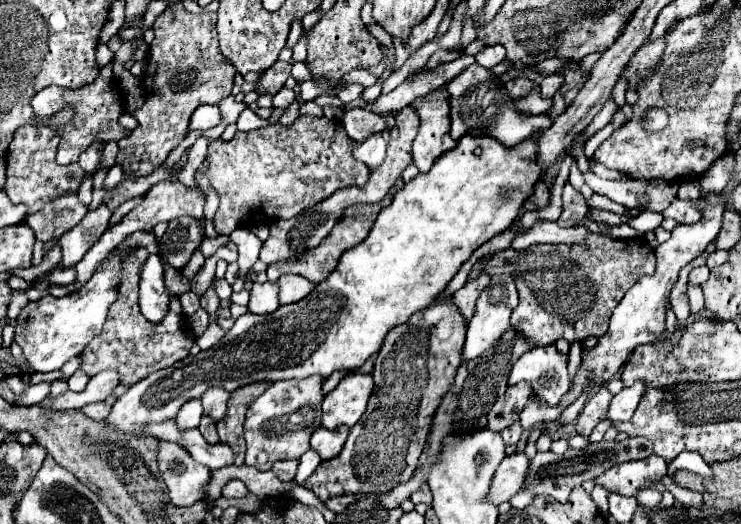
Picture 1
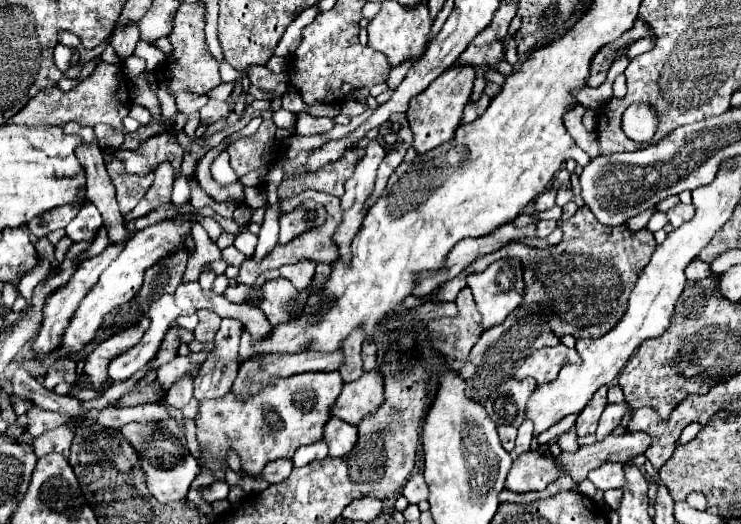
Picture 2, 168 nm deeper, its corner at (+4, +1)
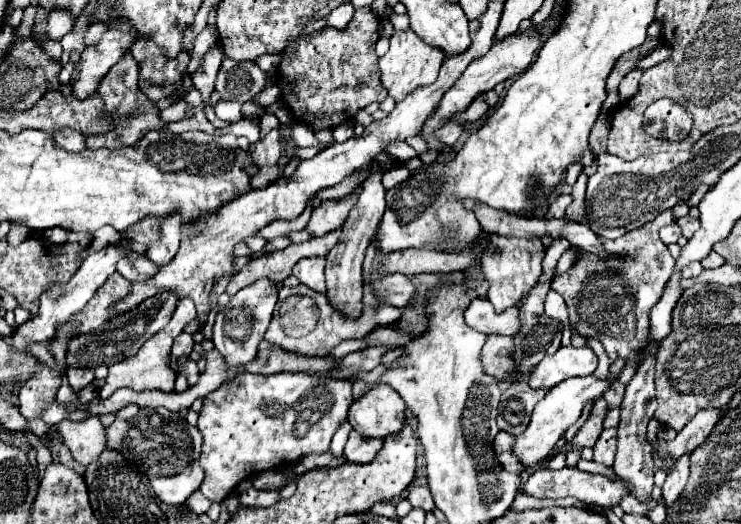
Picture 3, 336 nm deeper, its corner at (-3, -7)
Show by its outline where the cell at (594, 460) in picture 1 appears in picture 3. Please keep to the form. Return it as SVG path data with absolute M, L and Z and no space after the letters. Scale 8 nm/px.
M715 408L715 410L701 410L695 414L695 418L675 436L675 440L661 442L655 440L653 448L663 454L669 452L673 458L681 458L685 452L693 452L697 446L705 442L705 438L711 434L713 426L723 418L725 408Z

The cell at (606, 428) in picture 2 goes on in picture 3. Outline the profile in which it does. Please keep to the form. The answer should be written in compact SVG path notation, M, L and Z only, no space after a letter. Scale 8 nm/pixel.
M611 428L611 430L603 430L597 444L595 444L595 456L593 460L595 462L601 462L605 466L613 466L613 460L615 460L615 450L617 450L617 430Z

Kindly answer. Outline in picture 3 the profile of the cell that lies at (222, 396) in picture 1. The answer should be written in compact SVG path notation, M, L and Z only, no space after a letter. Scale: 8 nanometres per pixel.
M259 278L259 282L241 288L227 302L223 312L217 314L213 326L213 344L227 360L229 370L241 370L245 364L249 364L255 358L257 346L263 340L263 334L271 322L275 304L277 304L277 284L271 282L269 278Z

